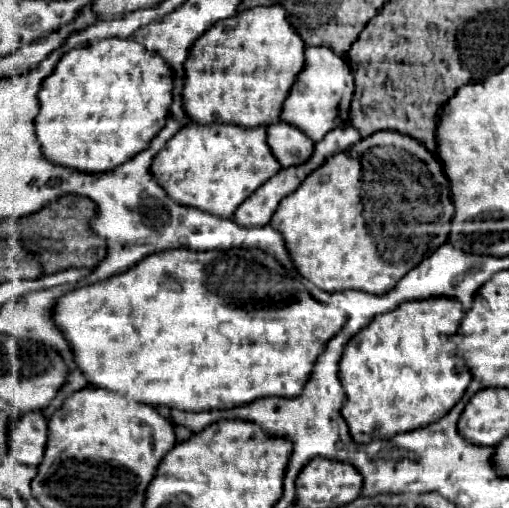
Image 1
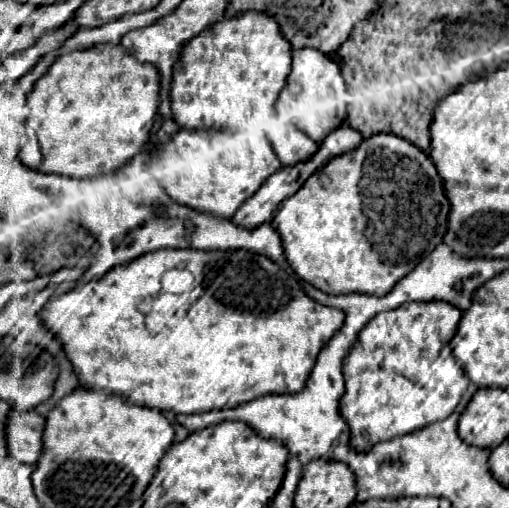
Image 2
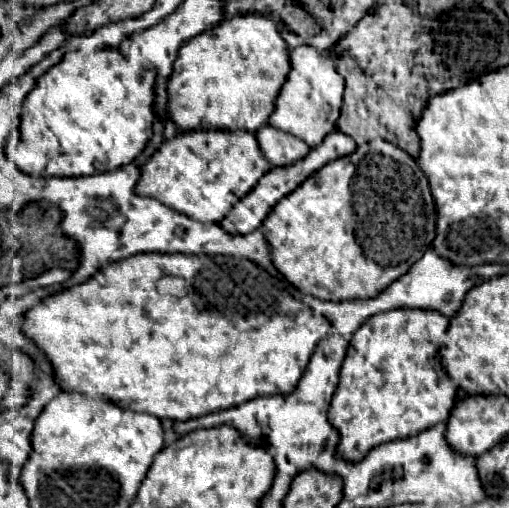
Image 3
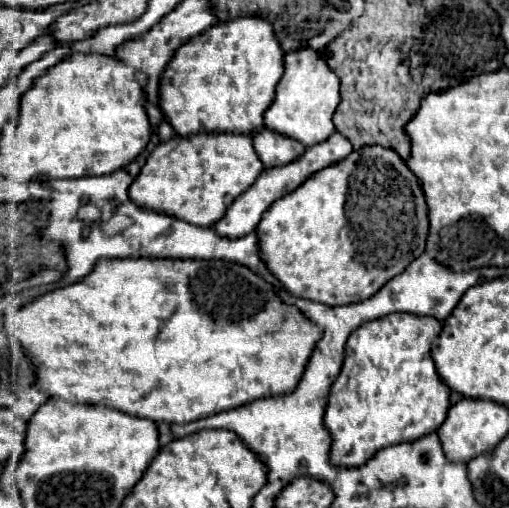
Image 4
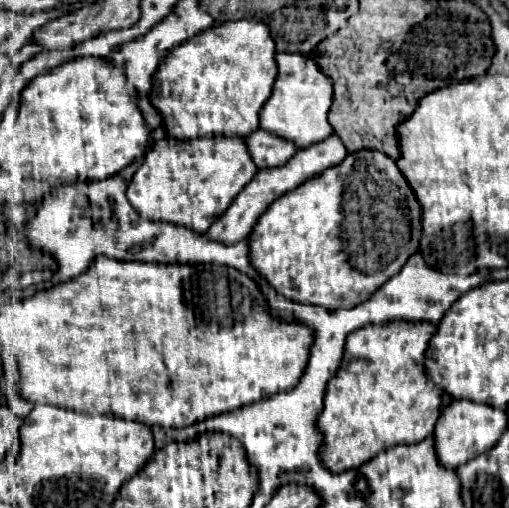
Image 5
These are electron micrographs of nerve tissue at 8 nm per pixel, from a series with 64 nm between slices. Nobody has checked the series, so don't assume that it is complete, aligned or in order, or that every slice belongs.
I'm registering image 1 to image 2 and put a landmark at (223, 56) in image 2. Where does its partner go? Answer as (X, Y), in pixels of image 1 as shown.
(228, 54)

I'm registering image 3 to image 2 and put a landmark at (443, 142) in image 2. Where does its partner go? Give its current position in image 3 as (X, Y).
(438, 144)

